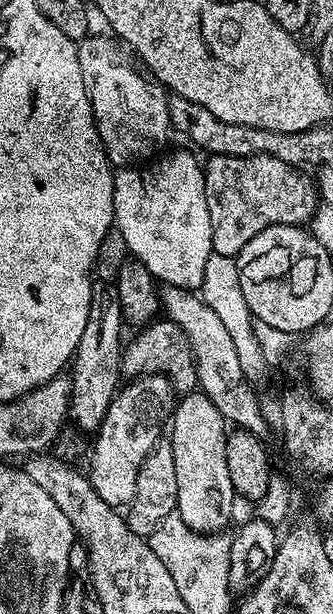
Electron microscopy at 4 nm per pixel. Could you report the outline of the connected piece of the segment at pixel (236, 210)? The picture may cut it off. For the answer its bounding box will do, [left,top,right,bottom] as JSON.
[203,155,317,256]

